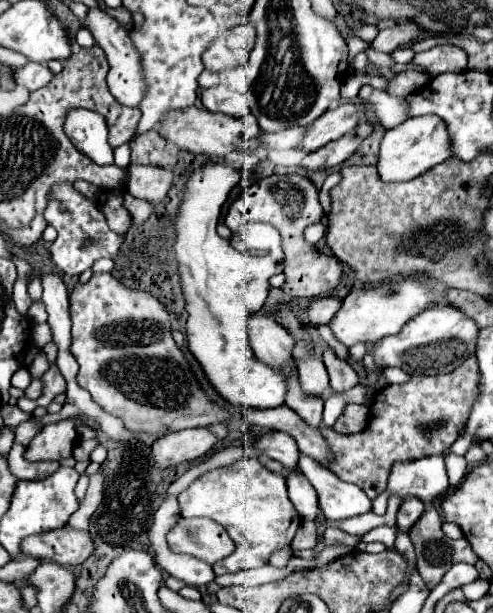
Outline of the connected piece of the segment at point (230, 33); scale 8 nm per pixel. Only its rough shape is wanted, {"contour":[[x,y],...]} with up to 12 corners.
{"contour":[[247,21],[221,31],[203,53],[209,71],[247,63],[255,27]]}

